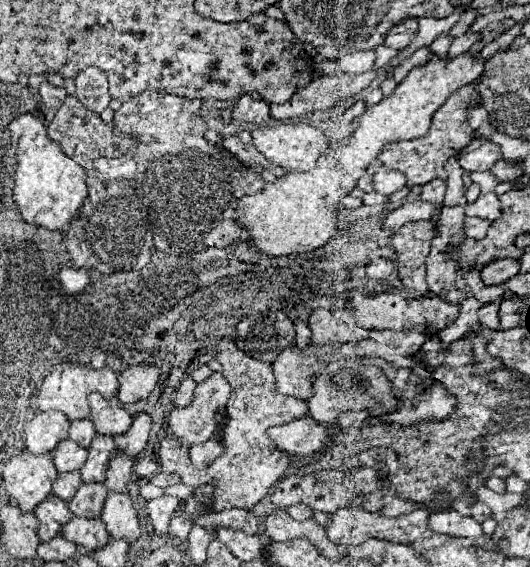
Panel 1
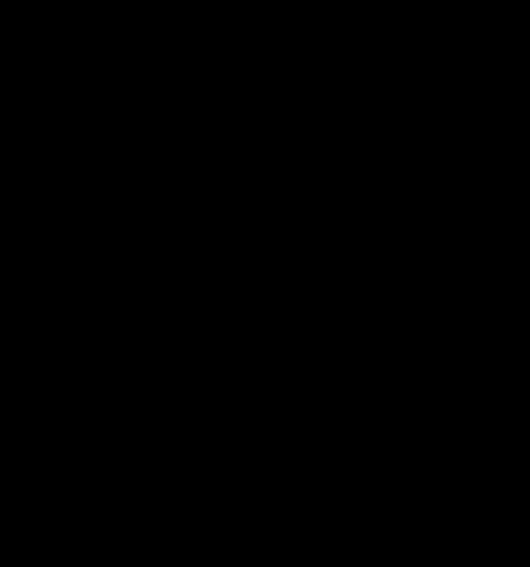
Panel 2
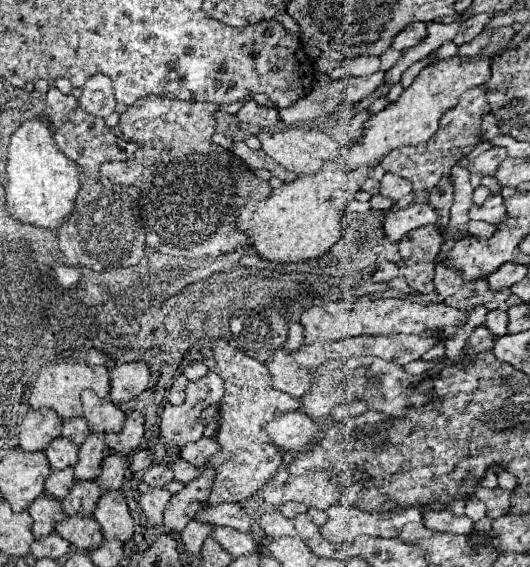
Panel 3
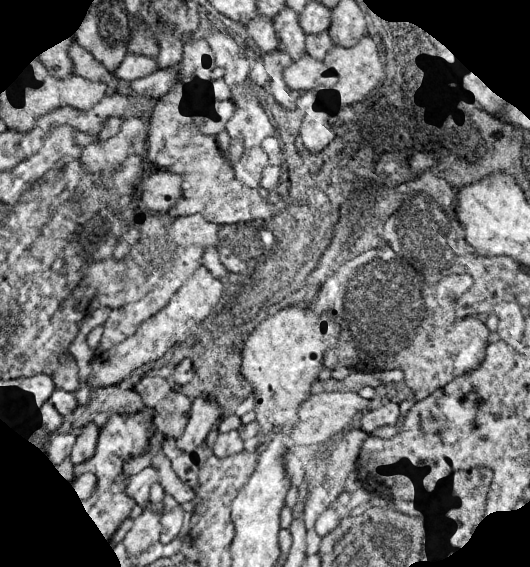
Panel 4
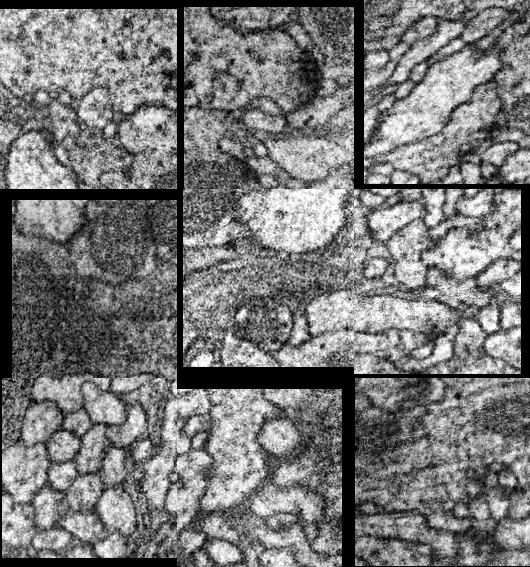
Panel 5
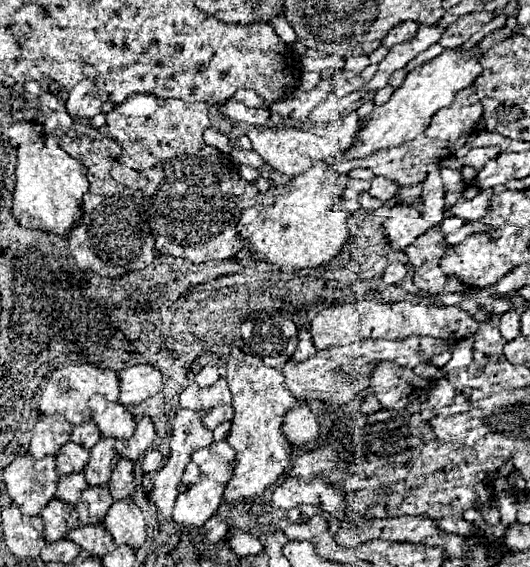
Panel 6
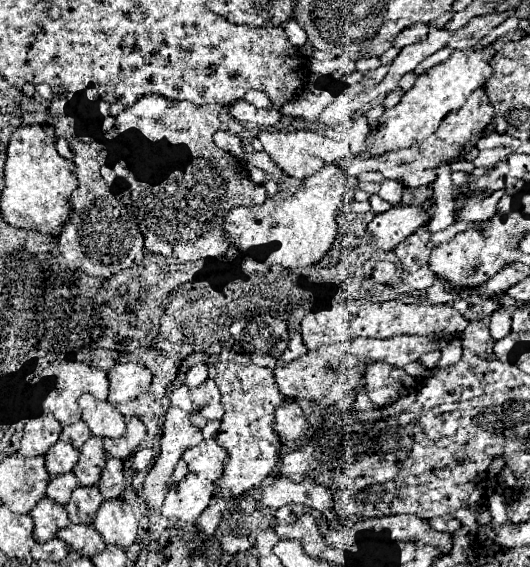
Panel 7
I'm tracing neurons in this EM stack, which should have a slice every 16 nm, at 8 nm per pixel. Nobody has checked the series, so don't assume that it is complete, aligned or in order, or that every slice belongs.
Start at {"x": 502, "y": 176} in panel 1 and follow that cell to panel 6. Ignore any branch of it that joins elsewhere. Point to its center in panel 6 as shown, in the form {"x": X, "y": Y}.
{"x": 504, "y": 166}

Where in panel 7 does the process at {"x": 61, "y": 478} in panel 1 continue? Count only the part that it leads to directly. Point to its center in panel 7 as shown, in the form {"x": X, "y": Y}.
{"x": 61, "y": 487}

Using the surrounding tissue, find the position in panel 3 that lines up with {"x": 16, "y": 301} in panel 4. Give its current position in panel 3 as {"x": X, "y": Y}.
{"x": 473, "y": 431}

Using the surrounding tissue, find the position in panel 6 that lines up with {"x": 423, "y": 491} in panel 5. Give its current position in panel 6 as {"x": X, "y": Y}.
{"x": 432, "y": 494}

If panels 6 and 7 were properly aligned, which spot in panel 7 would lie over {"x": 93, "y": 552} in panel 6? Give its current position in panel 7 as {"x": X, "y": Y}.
{"x": 83, "y": 550}

